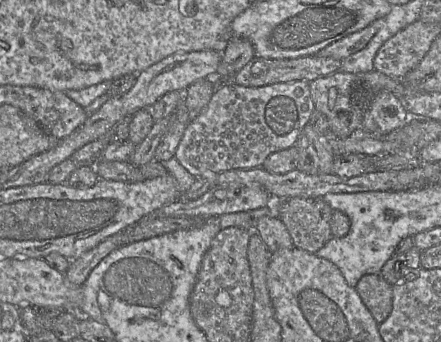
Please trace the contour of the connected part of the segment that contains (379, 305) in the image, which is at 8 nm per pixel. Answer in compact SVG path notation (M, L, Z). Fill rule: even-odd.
M380 274L364 275L355 290L378 324L388 318L392 311L393 286Z

